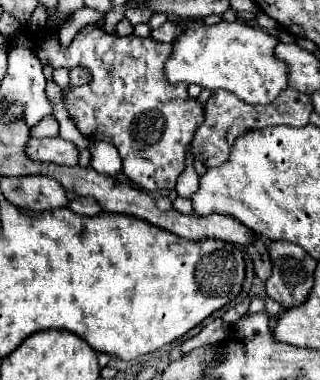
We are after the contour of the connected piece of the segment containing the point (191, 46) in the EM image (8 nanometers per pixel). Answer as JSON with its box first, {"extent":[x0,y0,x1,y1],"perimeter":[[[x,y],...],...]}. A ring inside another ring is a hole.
{"extent":[164,19,288,105],"perimeter":[[[174,19],[174,23],[184,31],[172,41],[172,53],[164,63],[164,77],[170,83],[196,83],[210,91],[226,89],[252,105],[268,105],[288,87],[288,67],[274,57],[278,41],[268,31],[238,21],[220,21],[210,27],[202,21]]]}

